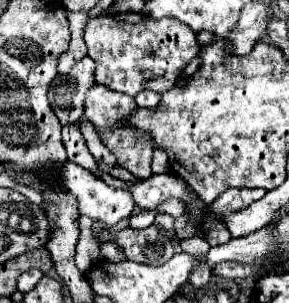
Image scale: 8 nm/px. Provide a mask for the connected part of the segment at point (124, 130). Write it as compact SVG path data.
M94 85L88 91L86 97L86 117L90 119L92 125L96 125L104 145L108 145L108 149L114 153L114 157L118 159L118 163L122 167L136 167L136 177L148 179L152 175L150 171L150 161L152 161L152 145L146 133L140 133L136 129L130 129L124 125L124 121L130 117L132 109L136 109L136 101L134 97L128 97L124 93L116 93L106 89L104 85Z

